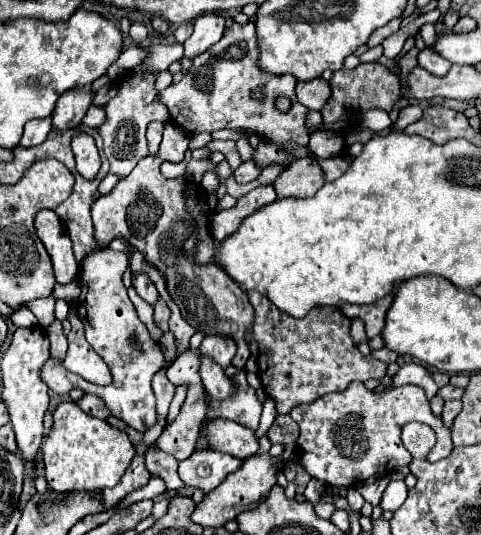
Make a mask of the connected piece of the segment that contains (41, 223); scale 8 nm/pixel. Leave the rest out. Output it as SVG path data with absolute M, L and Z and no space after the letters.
M41 209L35 215L35 231L53 259L57 283L71 283L79 271L79 263L73 257L71 239L65 237L59 217L51 209Z

